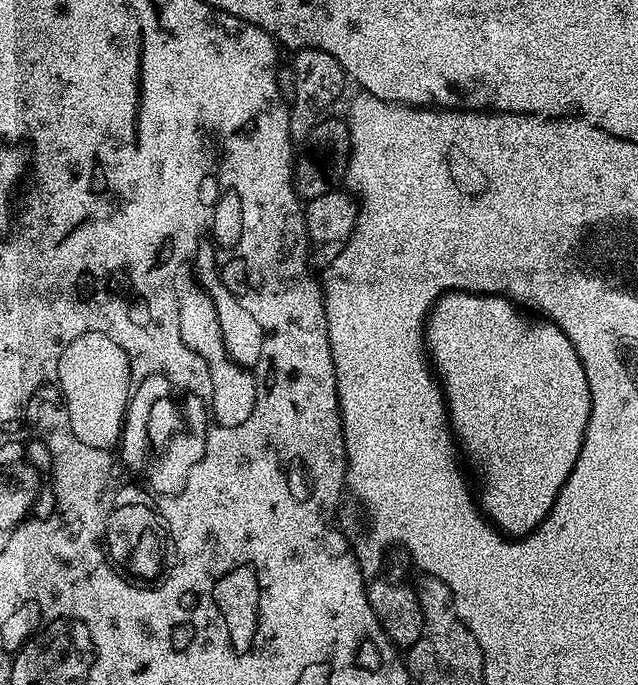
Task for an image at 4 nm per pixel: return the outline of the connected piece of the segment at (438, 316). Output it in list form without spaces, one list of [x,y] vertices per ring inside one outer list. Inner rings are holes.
[[[445,292],[435,304],[432,305],[432,311],[428,313],[428,323],[426,325],[426,347],[428,350],[428,355],[430,357],[431,363],[434,365],[435,375],[438,377],[444,394],[444,403],[448,406],[448,418],[450,421],[450,427],[452,430],[452,435],[458,445],[459,451],[462,453],[463,459],[466,461],[468,459],[468,464],[470,467],[476,471],[476,480],[480,483],[480,492],[478,488],[478,507],[505,536],[509,538],[519,538],[521,536],[527,536],[528,533],[535,530],[536,527],[543,522],[544,519],[550,514],[550,510],[554,506],[554,502],[558,498],[558,494],[562,490],[562,486],[566,482],[566,478],[570,478],[570,470],[576,468],[576,463],[578,462],[578,454],[582,450],[582,442],[584,441],[584,435],[588,429],[588,419],[590,418],[590,410],[592,409],[592,391],[588,385],[588,379],[586,378],[586,370],[582,366],[582,362],[578,358],[576,353],[576,348],[570,342],[570,338],[566,338],[566,334],[559,326],[552,323],[551,320],[544,318],[540,320],[527,320],[522,313],[516,308],[517,305],[513,303],[511,299],[505,298],[503,296],[485,296],[479,292]]]

